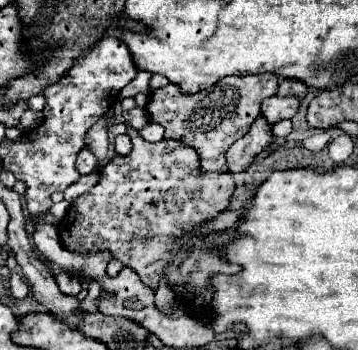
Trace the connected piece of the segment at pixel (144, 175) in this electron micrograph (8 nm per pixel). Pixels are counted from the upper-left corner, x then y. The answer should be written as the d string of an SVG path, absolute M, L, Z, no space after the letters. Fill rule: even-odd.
M129 127L127 136L133 142L129 156L115 156L101 168L101 180L87 194L79 196L67 218L59 226L61 242L67 250L79 254L91 254L99 250L111 252L123 266L137 272L141 282L153 292L165 278L169 288L189 304L197 304L197 318L211 322L211 280L215 274L237 274L241 266L229 264L215 254L221 246L227 246L237 234L235 228L223 232L209 232L209 240L199 240L185 246L179 244L183 236L189 236L195 228L215 220L231 202L235 180L229 172L201 174L197 152L189 146L181 146L173 140L161 140L155 144L139 138L137 130ZM159 238L159 240L151 240Z

